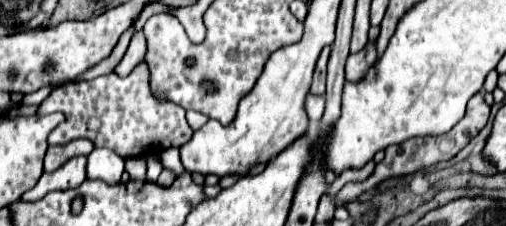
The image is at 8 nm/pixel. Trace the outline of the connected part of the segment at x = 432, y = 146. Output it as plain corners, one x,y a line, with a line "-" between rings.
473,95
469,99
469,105
467,105
467,113
465,117
461,119
461,123
457,123
457,127
441,137
423,137
423,139
409,139
401,145
395,145
395,147
387,147
385,151
385,159
377,165
375,173
365,181
365,183
349,183
345,185
339,193
337,193
337,199
335,199
335,207
347,207
347,203
353,203
353,201
359,201
359,197
371,189
375,189
381,181
387,181
387,179
393,179
393,177
407,177
407,175
413,175
425,167
431,167
431,165
437,165
441,161
449,161
453,159
485,125
487,125
487,119
489,119
489,105
485,103
483,95

